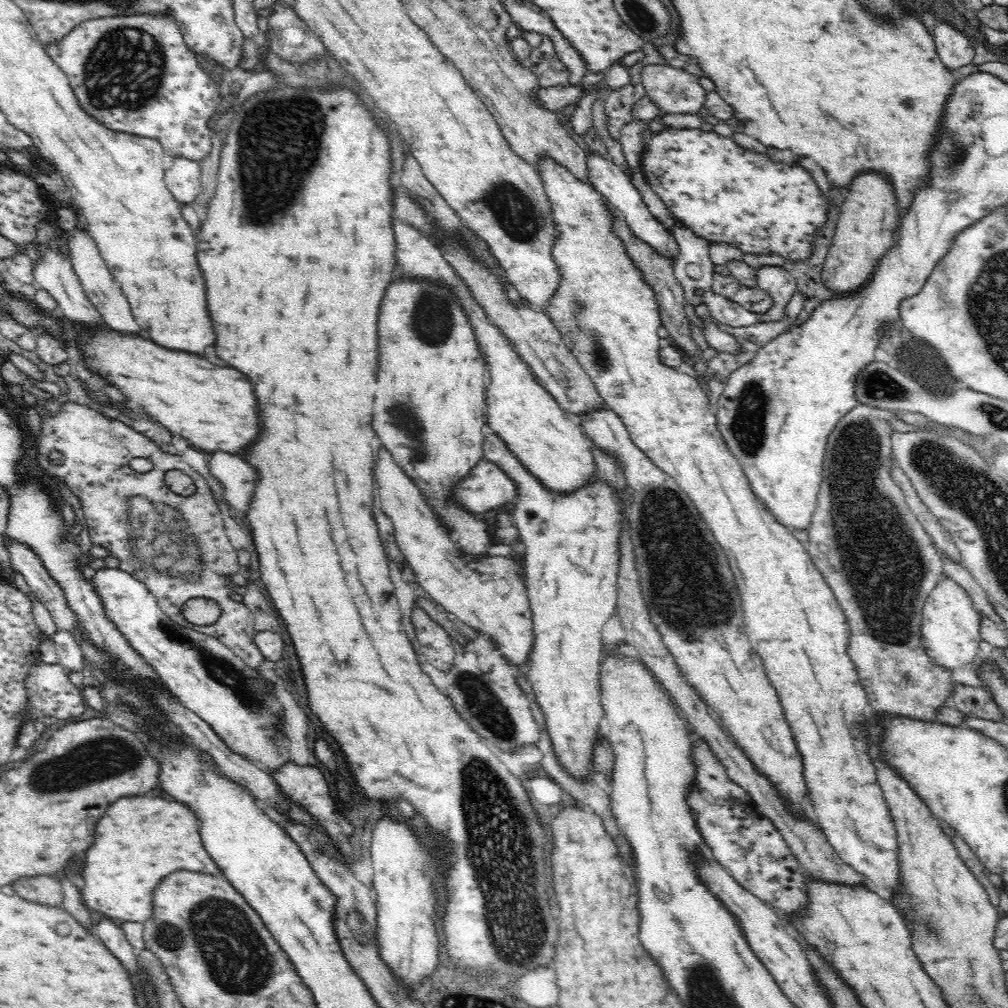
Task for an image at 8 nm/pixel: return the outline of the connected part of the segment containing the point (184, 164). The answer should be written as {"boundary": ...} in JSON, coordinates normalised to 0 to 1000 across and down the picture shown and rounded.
{"boundary":[[[185,156],[169,159],[164,169],[164,182],[173,198],[181,202],[194,198],[194,194],[200,190],[198,167]]]}

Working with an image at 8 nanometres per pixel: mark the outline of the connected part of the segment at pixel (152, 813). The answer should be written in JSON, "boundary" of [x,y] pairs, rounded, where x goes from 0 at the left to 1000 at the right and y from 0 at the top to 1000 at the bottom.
{"boundary":[[[147,790],[119,792],[103,806],[103,812],[115,817],[95,821],[94,833],[84,842],[81,869],[85,877],[79,884],[85,899],[105,911],[143,917],[151,909],[152,885],[164,869],[177,863],[217,866],[199,834],[196,811],[182,795]]]}

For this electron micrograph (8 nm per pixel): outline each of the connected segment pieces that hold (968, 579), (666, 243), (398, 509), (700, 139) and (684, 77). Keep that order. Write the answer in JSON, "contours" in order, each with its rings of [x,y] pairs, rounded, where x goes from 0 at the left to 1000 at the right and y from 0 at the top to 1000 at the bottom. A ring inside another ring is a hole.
{"contours":[[[[933,549],[933,551],[936,557],[936,569],[947,575],[960,588],[971,608],[977,609],[980,613],[986,615],[990,621],[995,621],[994,614],[986,605],[985,598],[980,595],[978,588],[966,575],[962,566],[951,559],[942,557],[940,553],[937,552],[937,549]]],[[[580,151],[580,160],[582,163],[582,177],[588,183],[588,186],[599,193],[604,201],[610,206],[613,215],[619,217],[622,223],[629,229],[629,232],[637,239],[649,245],[657,255],[668,258],[672,255],[673,243],[669,235],[665,232],[665,226],[659,225],[657,221],[651,219],[647,212],[642,208],[637,199],[635,190],[625,181],[626,176],[620,174],[609,162],[601,159],[593,152]]],[[[382,445],[375,448],[375,454],[377,456],[371,464],[375,502],[391,521],[393,540],[397,542],[403,561],[412,569],[418,588],[463,623],[474,620],[481,624],[484,632],[508,656],[509,661],[520,657],[529,640],[528,606],[513,556],[508,551],[460,555],[460,548],[449,540],[444,525],[434,516],[426,500],[419,495],[417,485],[409,479],[400,464]]],[[[635,121],[638,124],[638,148],[634,153],[634,163],[636,163],[636,171],[641,177],[641,181],[645,183],[645,187],[655,194],[655,198],[661,202],[661,206],[665,208],[665,212],[675,218],[681,228],[685,228],[690,234],[695,234],[703,240],[720,241],[727,245],[733,246],[738,251],[746,252],[773,252],[782,258],[794,259],[800,258],[804,252],[804,248],[810,248],[809,241],[811,232],[819,220],[819,212],[821,212],[821,202],[823,198],[815,192],[815,188],[810,185],[808,177],[802,173],[802,169],[798,169],[796,165],[782,165],[776,161],[768,161],[762,155],[748,151],[748,149],[740,149],[736,145],[732,145],[728,138],[712,135],[710,131],[698,131],[698,129],[669,129],[669,126],[657,125],[657,131],[651,131],[647,125],[643,125],[641,121]]],[[[638,63],[636,65],[637,82],[642,95],[651,102],[655,113],[661,112],[693,112],[699,103],[698,87],[693,83],[693,77],[675,67],[665,64]]]]}

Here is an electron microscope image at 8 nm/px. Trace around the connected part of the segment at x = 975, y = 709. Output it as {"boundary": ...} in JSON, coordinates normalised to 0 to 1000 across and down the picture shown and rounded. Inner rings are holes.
{"boundary":[[[948,680],[944,683],[944,688],[940,691],[938,699],[945,700],[960,711],[997,717],[998,712],[994,704],[985,694],[984,688],[974,682]]]}

